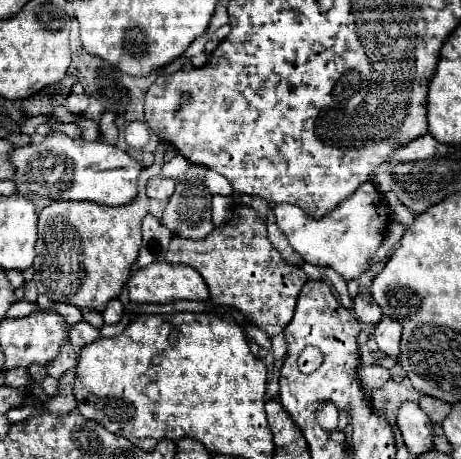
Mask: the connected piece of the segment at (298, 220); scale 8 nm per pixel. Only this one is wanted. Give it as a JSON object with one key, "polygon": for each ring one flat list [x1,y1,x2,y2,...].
{"polygon":[[368,181,350,199,342,201,322,219,312,219,296,205,274,205,272,211,276,217,276,225,286,235,292,249,300,253,306,263,332,267,344,281,350,281,358,279,368,269,370,259,382,245,382,239,388,231,390,215,380,215,378,205,384,205,384,197]]}

